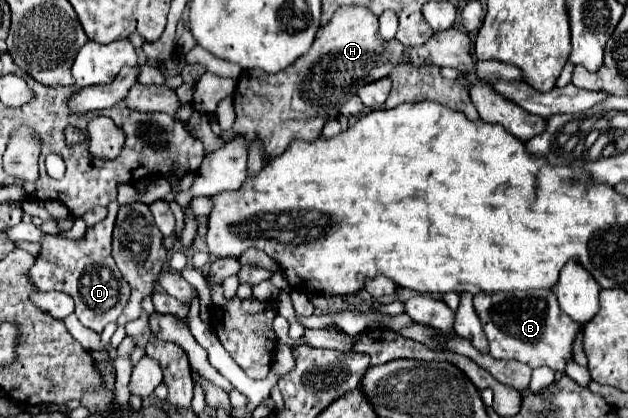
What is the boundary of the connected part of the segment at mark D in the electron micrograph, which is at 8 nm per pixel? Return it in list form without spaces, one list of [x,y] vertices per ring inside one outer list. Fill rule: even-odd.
[[[117,200],[111,202],[111,206],[107,206],[107,218],[87,228],[87,236],[81,242],[71,242],[47,234],[41,242],[41,252],[29,272],[31,282],[35,282],[39,290],[57,290],[69,294],[75,300],[75,314],[79,322],[99,334],[109,322],[115,322],[119,318],[131,296],[131,288],[127,286],[127,282],[123,282],[123,276],[119,274],[119,268],[111,258],[111,232],[117,208]]]

